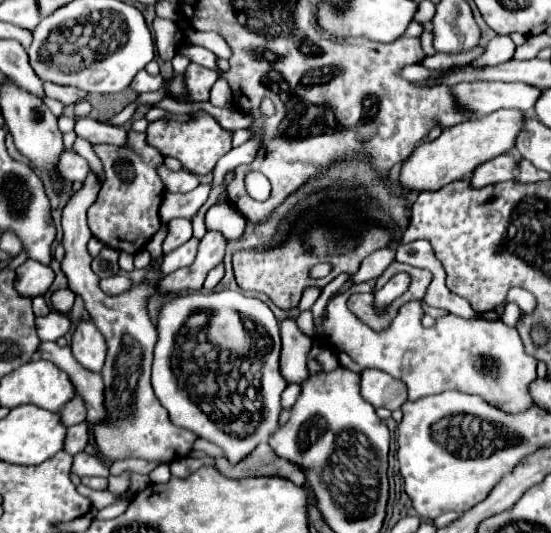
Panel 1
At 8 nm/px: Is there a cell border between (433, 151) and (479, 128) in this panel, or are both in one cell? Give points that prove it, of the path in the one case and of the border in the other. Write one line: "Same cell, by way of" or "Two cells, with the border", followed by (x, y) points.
Same cell, by way of (456, 142)

